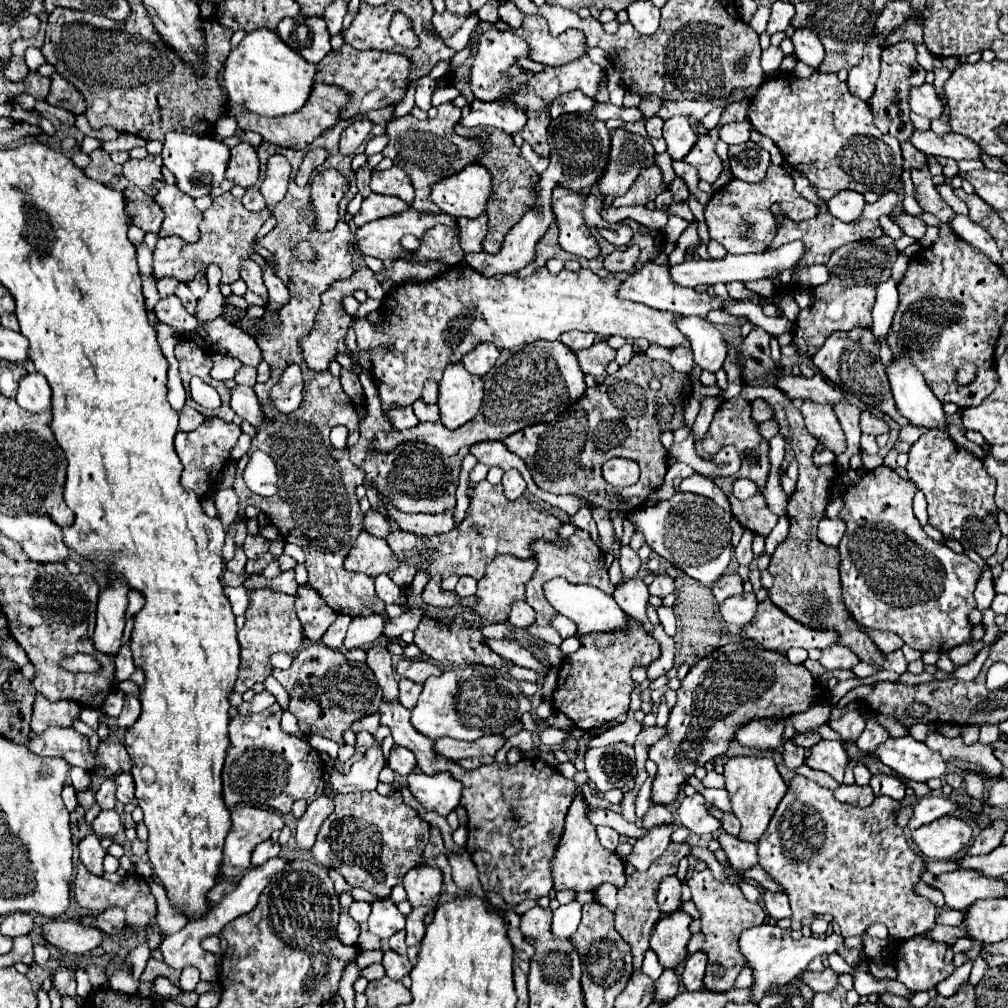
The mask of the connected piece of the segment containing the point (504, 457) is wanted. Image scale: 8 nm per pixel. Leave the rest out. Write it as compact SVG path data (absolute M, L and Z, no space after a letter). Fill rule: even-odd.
M482 442L482 444L474 444L470 448L470 452L478 458L478 462L486 464L486 466L500 466L504 470L510 470L510 468L516 468L522 472L524 480L530 484L532 482L532 476L530 476L530 470L526 466L526 462L516 456L514 452L510 452L502 442Z

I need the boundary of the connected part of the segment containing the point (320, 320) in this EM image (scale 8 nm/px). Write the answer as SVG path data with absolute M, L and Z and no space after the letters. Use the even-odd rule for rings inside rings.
M360 268L356 270L350 278L346 280L334 280L328 290L322 294L322 306L318 310L316 316L316 324L314 324L314 332L310 332L310 336L306 336L306 340L302 340L302 350L304 350L304 360L312 370L324 372L328 370L330 362L338 356L338 354L348 354L348 346L346 346L346 334L348 328L352 324L352 316L344 312L342 308L342 298L344 296L352 296L358 288L382 288L380 282L374 278L374 272L370 268Z

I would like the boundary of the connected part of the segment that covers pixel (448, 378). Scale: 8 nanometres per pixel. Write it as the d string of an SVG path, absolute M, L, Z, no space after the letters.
M460 362L450 364L440 380L440 422L446 428L460 428L462 424L470 422L482 406L482 396L482 378L470 374Z

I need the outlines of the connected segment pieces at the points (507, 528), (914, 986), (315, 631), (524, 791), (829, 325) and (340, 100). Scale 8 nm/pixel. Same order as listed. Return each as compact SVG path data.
M480 482L474 488L472 500L470 500L470 508L468 508L468 516L464 518L464 522L446 532L446 534L436 534L436 536L412 536L408 532L402 532L394 522L390 522L394 532L388 534L386 542L390 544L390 548L394 550L394 554L398 554L398 558L402 558L402 564L398 566L398 570L390 572L390 578L402 586L412 582L414 574L422 568L428 570L430 576L434 576L436 572L442 578L448 578L452 572L460 574L460 576L474 576L474 578L482 578L486 572L486 566L490 564L490 560L494 560L494 556L500 554L512 554L516 558L534 558L532 552L532 544L536 540L546 540L546 542L556 542L556 540L564 540L558 530L562 528L562 520L536 510L530 500L526 500L524 496L516 498L516 500L508 500L504 494L502 484L492 486L490 482Z
M926 936L912 938L912 946L904 944L894 956L896 980L910 992L932 990L954 970L954 962L946 962L946 944Z
M310 584L300 586L296 592L296 614L302 622L306 636L314 642L318 642L328 626L336 620L334 610L320 598L320 594Z
M400 700L392 702L382 702L380 704L380 724L388 726L392 730L392 738L396 744L412 750L418 760L418 768L424 774L438 774L438 772L448 772L456 780L464 784L462 790L462 800L460 804L468 810L468 844L466 850L470 852L478 874L480 874L480 884L486 892L498 892L508 906L516 906L522 900L538 900L540 896L548 896L550 890L554 888L552 880L552 858L556 854L556 848L560 844L562 832L564 832L564 822L566 822L566 812L572 804L574 796L574 780L564 778L556 768L546 764L540 758L524 758L518 764L508 764L508 762L492 762L484 764L476 770L466 770L458 762L448 760L446 756L434 752L434 740L422 736L412 724L410 724L410 710L400 704Z
M890 236L878 240L860 240L840 246L828 260L830 278L826 284L820 284L810 290L810 306L800 310L796 320L794 344L800 348L800 354L814 356L814 352L824 344L824 340L834 330L850 330L854 326L872 326L872 306L876 302L878 284L890 278L892 264L898 258L898 250Z
M314 84L314 92L310 94L310 100L304 104L304 108L300 108L294 114L286 114L286 116L278 116L278 118L268 118L268 116L258 116L254 112L246 112L242 116L236 116L238 126L242 130L254 130L258 134L262 134L262 138L270 144L276 146L284 146L284 148L308 148L322 132L330 130L338 120L340 120L340 110L342 104L346 104L350 100L350 94L346 90L342 90L340 86L334 84Z

